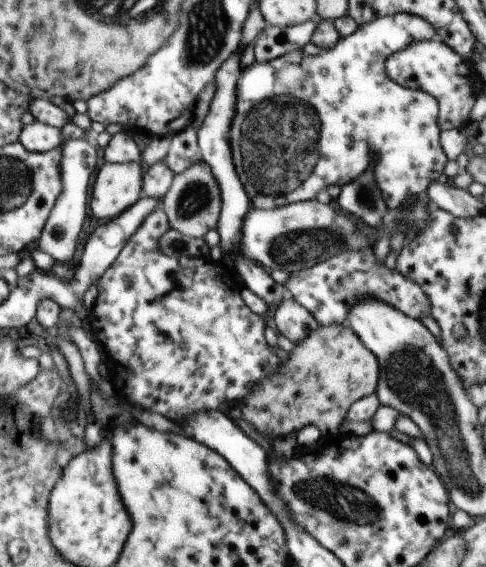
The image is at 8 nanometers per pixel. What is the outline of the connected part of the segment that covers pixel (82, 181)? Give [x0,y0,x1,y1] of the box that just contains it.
[37,139,97,262]

